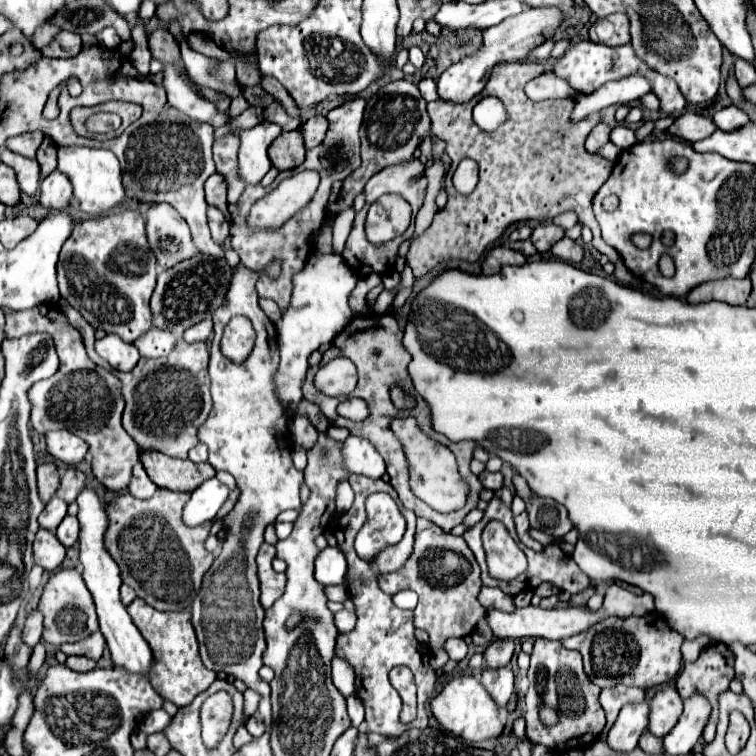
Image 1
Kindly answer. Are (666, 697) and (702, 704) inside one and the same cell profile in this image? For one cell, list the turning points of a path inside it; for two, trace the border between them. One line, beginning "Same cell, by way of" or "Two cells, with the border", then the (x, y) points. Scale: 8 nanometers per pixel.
Two cells, with the border (663, 738), (676, 726), (676, 723), (678, 723), (678, 721), (680, 720), (680, 717), (683, 713), (683, 700)

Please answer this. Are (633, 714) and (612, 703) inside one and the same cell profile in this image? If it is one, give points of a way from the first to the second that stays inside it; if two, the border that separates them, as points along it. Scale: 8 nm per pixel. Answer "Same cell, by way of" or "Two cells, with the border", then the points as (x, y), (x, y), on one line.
Two cells, with the border (607, 743), (608, 733), (614, 726), (619, 712), (624, 708), (624, 705), (636, 704), (647, 697)

